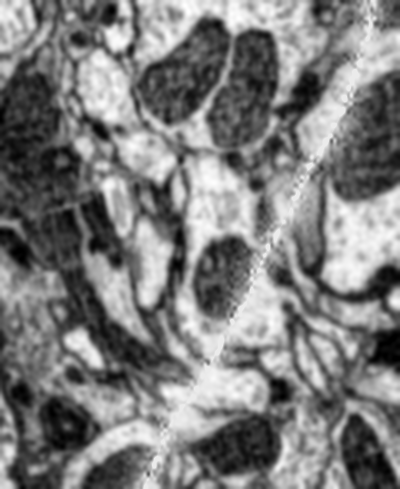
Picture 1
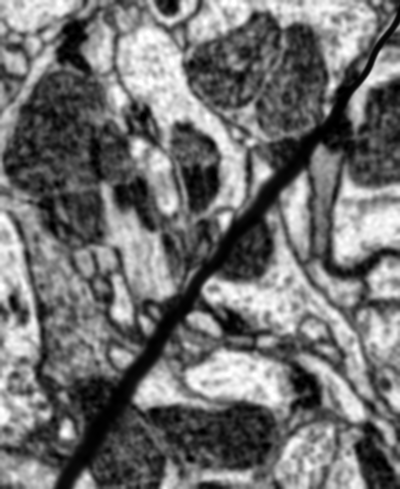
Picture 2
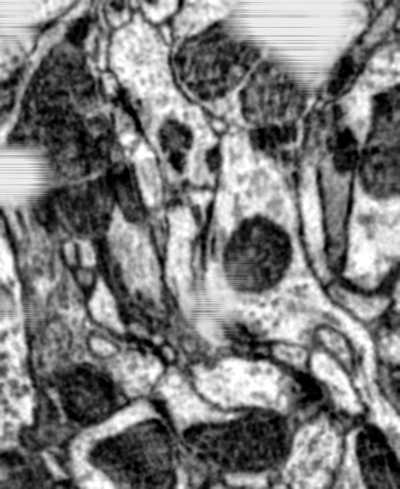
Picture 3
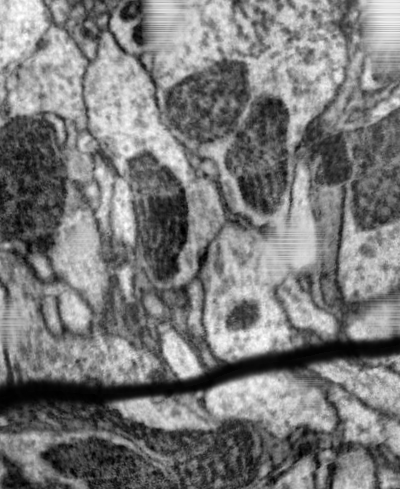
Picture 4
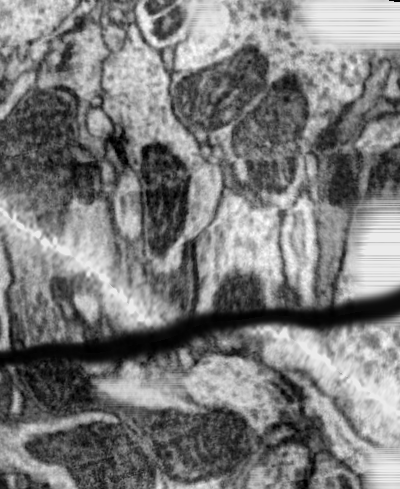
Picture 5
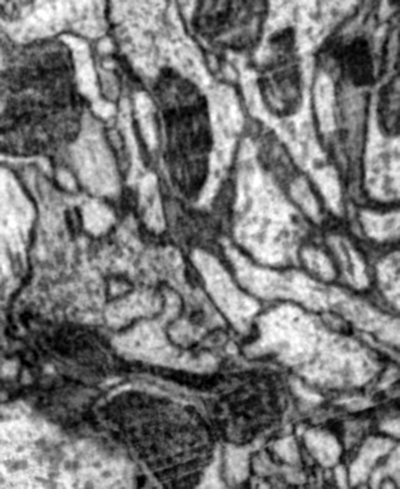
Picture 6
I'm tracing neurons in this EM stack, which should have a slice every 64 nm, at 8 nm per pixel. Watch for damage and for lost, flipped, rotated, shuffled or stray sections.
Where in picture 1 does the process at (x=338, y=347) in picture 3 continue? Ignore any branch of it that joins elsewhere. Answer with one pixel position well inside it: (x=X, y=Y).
(x=329, y=353)

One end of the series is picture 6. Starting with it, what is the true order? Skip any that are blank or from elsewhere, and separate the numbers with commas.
6, 4, 5, 2, 3, 1

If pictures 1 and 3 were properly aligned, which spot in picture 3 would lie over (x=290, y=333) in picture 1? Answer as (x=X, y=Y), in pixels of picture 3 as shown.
(x=307, y=330)

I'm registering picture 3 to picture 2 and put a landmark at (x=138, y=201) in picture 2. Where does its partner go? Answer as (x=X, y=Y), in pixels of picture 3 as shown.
(x=121, y=191)

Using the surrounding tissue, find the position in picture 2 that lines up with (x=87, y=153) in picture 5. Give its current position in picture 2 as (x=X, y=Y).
(x=110, y=133)

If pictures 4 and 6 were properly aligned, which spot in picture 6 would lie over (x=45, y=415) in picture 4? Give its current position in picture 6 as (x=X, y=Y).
(x=77, y=378)

